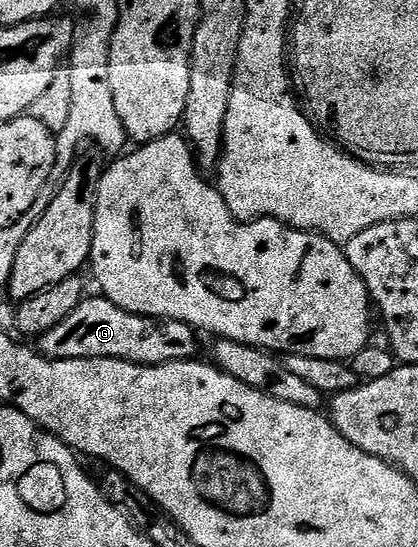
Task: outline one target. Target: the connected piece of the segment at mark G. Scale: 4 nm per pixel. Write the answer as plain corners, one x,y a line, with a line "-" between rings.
103,294
89,295
54,330
46,330
38,338
39,352
49,360
125,360
131,364
169,364
179,360
191,360
196,353
197,333
186,322
166,320
155,316
139,316
127,312

